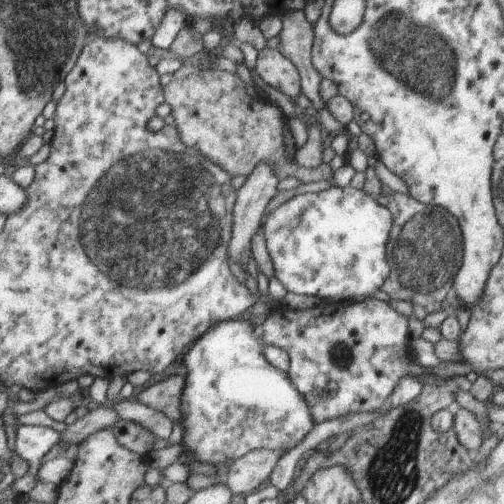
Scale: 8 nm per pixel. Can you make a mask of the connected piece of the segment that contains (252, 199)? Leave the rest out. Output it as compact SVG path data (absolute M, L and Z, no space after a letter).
M260 163L240 188L240 202L236 202L236 230L232 232L232 261L239 265L247 265L251 258L251 240L261 227L268 203L277 193L278 182L278 178L273 174L273 167Z

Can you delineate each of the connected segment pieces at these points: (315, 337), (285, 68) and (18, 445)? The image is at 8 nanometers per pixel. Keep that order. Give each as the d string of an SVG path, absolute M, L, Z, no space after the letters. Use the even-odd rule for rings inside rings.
M369 298L364 302L322 302L309 310L278 310L270 312L264 324L264 342L278 346L289 357L287 376L298 388L300 395L310 404L315 423L322 423L353 412L374 412L382 408L386 398L392 394L394 384L404 376L413 377L423 387L442 387L449 380L429 373L420 364L412 364L408 358L408 320L400 312L382 300Z
M266 47L260 50L255 68L264 83L296 100L297 95L301 92L298 70L277 49Z
M18 424L14 451L28 463L28 474L36 476L43 457L59 443L59 433L42 426Z

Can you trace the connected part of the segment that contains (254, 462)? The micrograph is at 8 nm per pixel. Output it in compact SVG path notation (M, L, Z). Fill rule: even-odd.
M259 449L236 459L226 472L222 482L232 494L249 495L266 485L279 458L286 452Z

